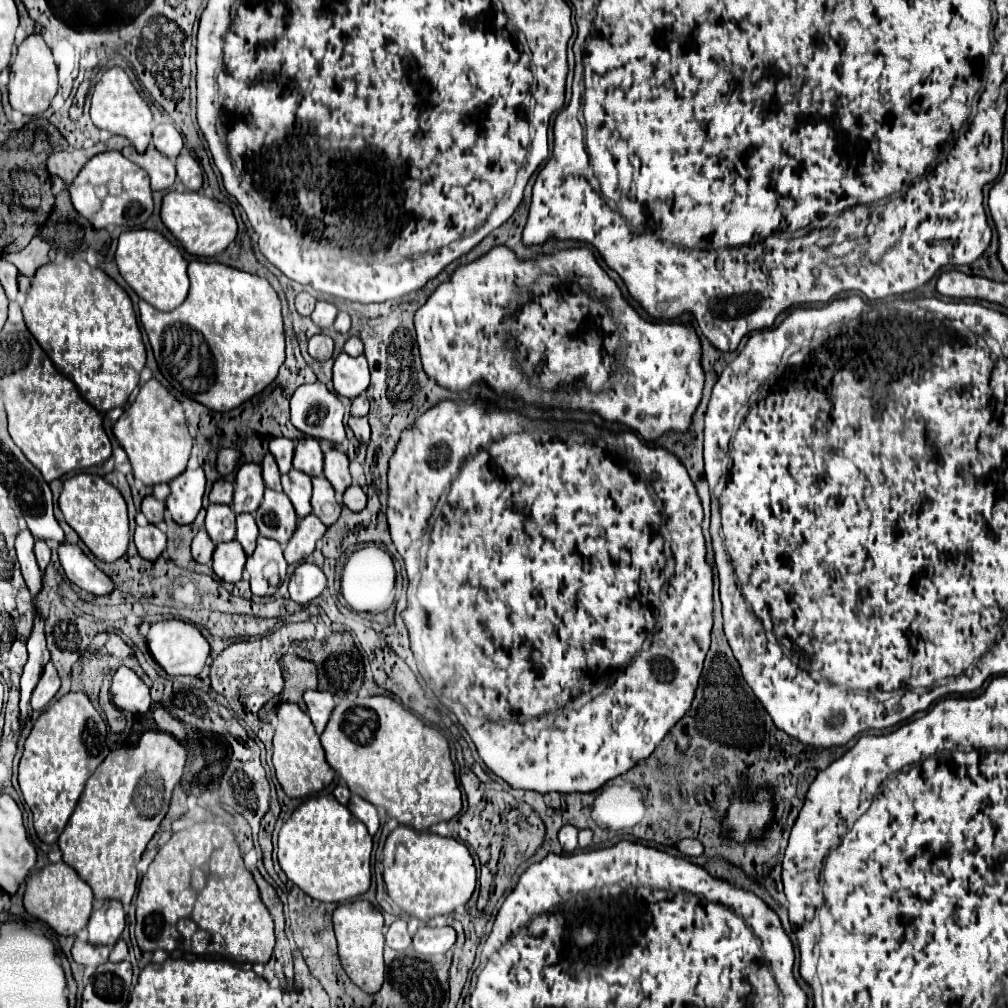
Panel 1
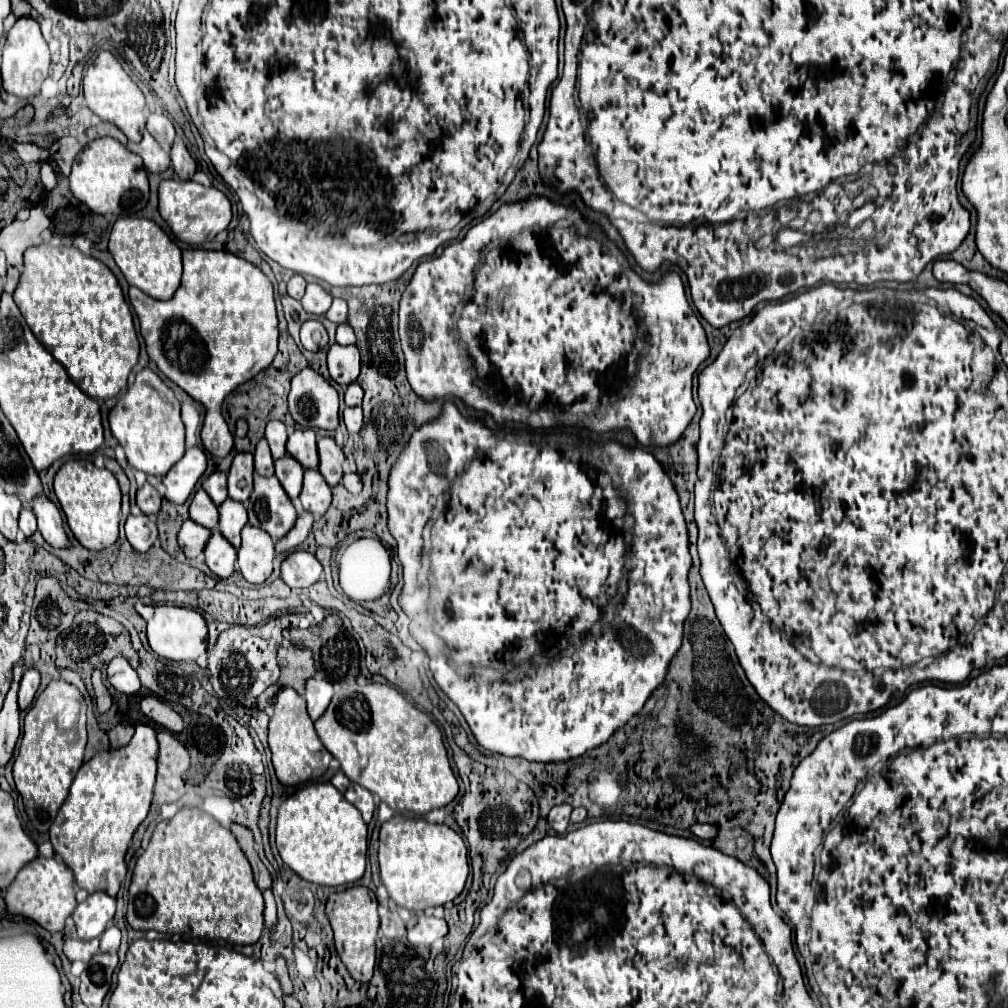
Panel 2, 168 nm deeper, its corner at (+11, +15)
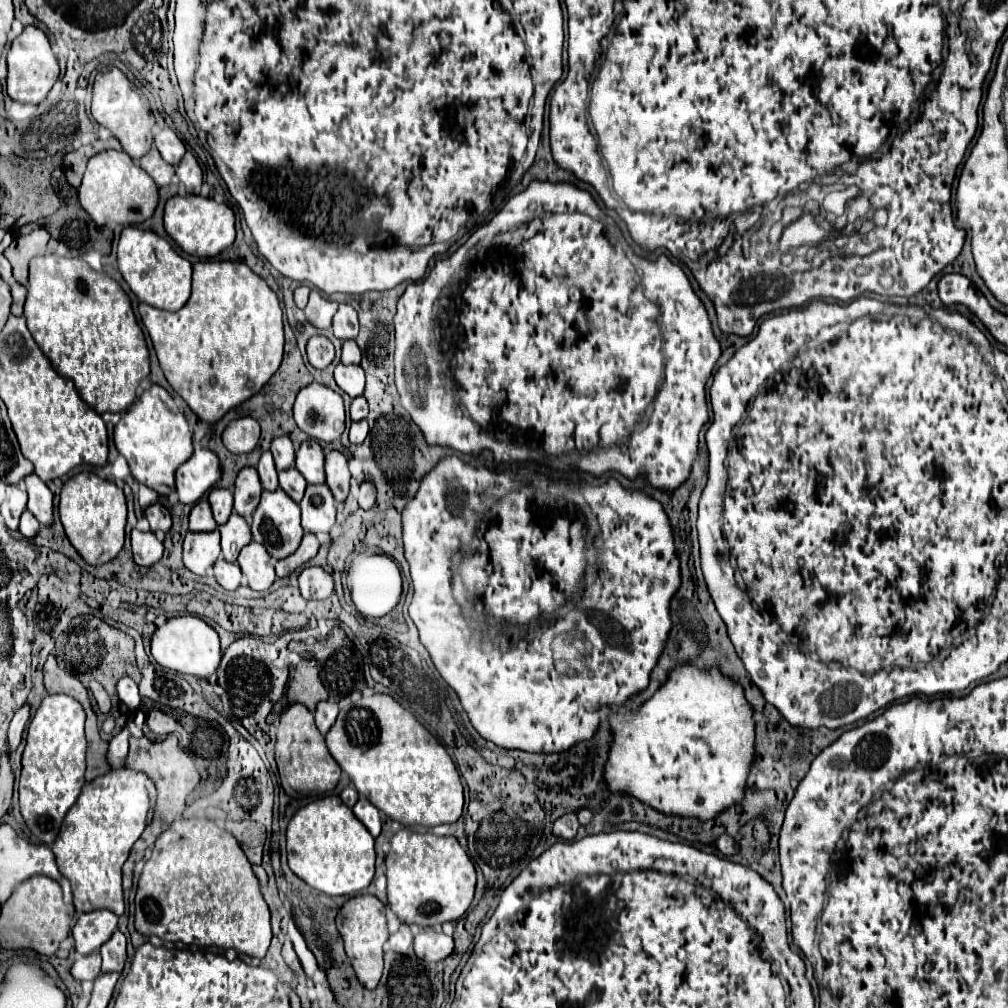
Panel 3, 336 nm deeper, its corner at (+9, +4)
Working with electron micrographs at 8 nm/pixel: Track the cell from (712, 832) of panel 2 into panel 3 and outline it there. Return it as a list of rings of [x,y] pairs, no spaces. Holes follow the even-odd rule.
[[[727,834],[719,836],[717,842],[715,842],[715,846],[717,846],[717,850],[719,850],[721,854],[725,854],[725,856],[733,856],[733,854],[737,852],[737,842],[735,842],[731,836],[727,836]]]

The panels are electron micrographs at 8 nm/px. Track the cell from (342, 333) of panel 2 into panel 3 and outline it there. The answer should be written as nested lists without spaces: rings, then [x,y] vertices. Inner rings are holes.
[[[345,340],[343,342],[343,356],[341,356],[341,362],[343,364],[359,364],[361,360],[361,350],[357,346],[355,340]]]

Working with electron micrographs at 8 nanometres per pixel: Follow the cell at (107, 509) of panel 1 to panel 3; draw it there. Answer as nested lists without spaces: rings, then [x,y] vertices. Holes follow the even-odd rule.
[[[81,472],[63,484],[59,518],[63,522],[69,542],[91,566],[101,566],[113,560],[123,548],[125,518],[127,518],[125,494],[113,482],[103,480],[93,472]]]

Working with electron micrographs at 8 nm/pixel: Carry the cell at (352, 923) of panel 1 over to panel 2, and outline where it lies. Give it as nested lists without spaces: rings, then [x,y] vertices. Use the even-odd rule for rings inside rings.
[[[353,885],[345,891],[333,893],[327,901],[327,917],[335,931],[337,953],[341,957],[341,961],[345,963],[345,967],[349,969],[351,977],[355,981],[363,981],[363,983],[371,981],[375,959],[377,959],[377,953],[375,953],[375,937],[377,937],[377,929],[379,929],[377,907],[379,907],[379,903],[377,903],[375,893],[363,885]]]

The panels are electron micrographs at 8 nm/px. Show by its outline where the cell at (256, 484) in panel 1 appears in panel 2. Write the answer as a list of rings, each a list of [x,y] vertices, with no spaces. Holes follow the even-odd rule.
[[[237,453],[229,469],[229,497],[233,501],[247,501],[253,491],[253,455]]]

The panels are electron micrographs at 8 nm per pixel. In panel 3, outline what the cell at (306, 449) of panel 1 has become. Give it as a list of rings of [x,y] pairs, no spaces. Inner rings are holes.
[[[307,440],[299,446],[295,468],[305,476],[309,484],[323,484],[325,472],[323,472],[323,448],[317,440]]]

